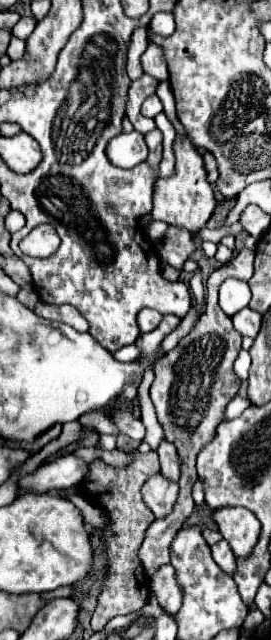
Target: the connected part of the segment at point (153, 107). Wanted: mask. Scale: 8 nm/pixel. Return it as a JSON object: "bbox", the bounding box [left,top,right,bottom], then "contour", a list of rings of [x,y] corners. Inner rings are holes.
{"bbox":[142,94,162,118],"contour":[[[156,94],[144,100],[144,104],[142,104],[142,114],[144,114],[144,116],[154,118],[154,116],[160,114],[160,112],[162,112],[162,102],[160,102],[160,98],[158,98]]]}

